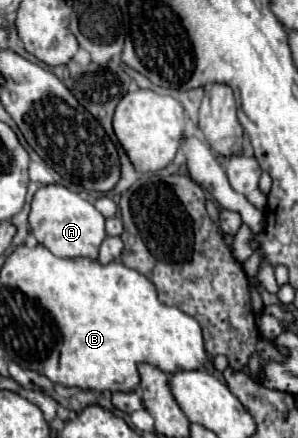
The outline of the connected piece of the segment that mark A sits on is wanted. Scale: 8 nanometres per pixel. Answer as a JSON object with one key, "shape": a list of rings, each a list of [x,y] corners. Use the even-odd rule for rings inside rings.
{"shape":[[[44,185],[34,193],[30,207],[30,231],[40,245],[58,257],[98,257],[98,245],[106,239],[104,217],[98,209],[64,185]]]}

